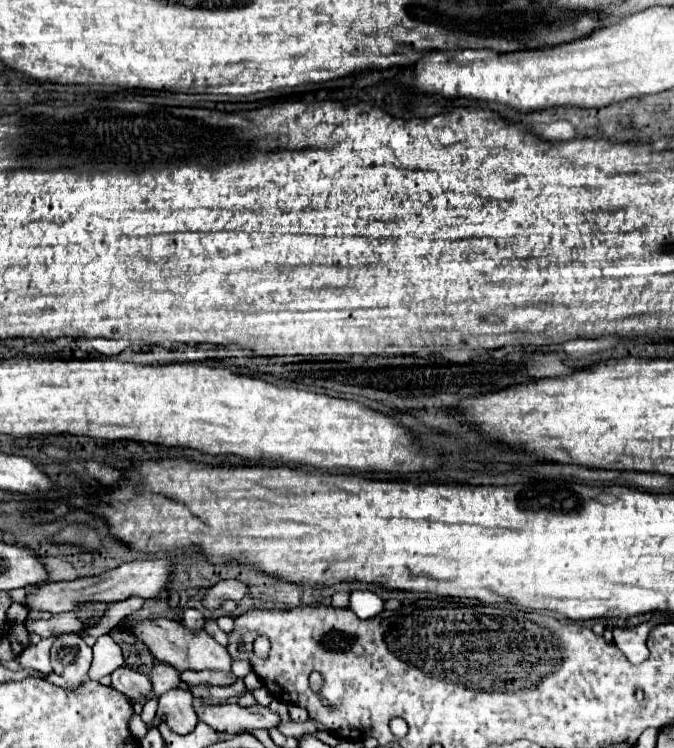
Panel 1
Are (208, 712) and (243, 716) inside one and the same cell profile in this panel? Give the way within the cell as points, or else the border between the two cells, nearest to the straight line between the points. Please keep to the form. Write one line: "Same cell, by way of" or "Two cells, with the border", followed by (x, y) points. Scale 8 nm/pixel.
Same cell, by way of (224, 720)

